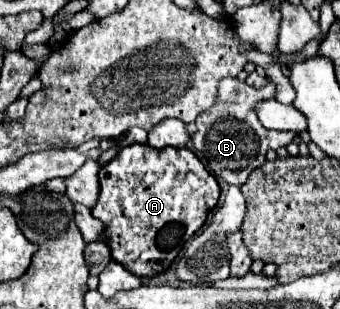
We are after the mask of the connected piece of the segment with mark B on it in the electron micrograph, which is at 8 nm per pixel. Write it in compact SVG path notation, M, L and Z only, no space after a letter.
M222 78L222 82L218 84L218 98L214 106L206 110L206 114L200 114L196 118L198 132L192 136L194 148L204 154L204 158L208 160L208 170L216 178L224 178L228 184L242 186L250 174L248 168L254 170L262 166L268 150L286 148L292 142L292 138L297 135L292 131L266 130L258 122L258 118L254 118L256 102L264 98L272 98L274 90L276 88L270 82L268 86L254 90L252 86L248 86L246 82L238 78Z

